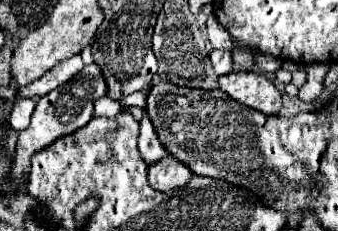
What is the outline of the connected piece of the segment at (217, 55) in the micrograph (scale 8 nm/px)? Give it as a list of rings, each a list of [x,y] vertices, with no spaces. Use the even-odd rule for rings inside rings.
[[[213,48],[209,58],[211,58],[211,64],[213,64],[213,68],[215,68],[215,72],[219,76],[229,74],[233,70],[233,50],[217,50],[217,48]]]

